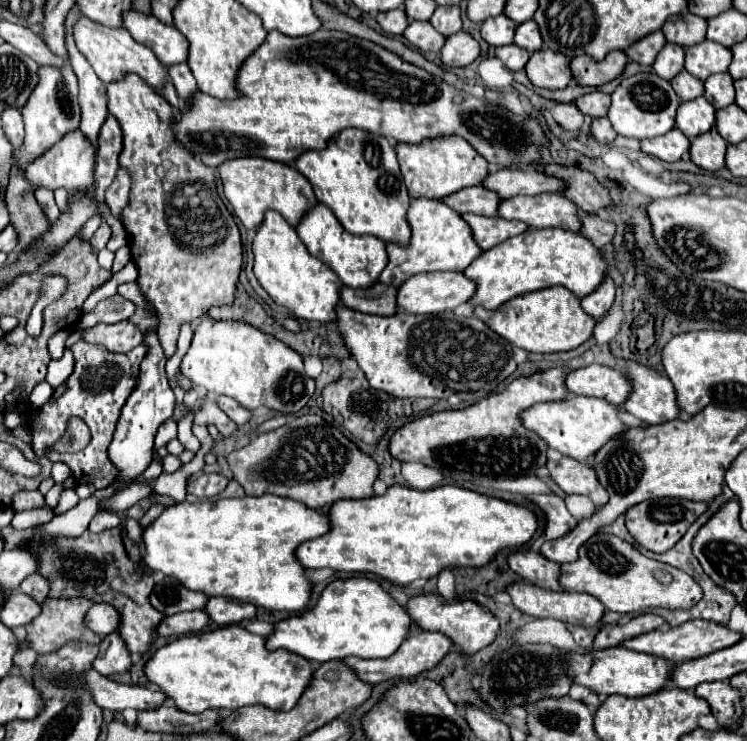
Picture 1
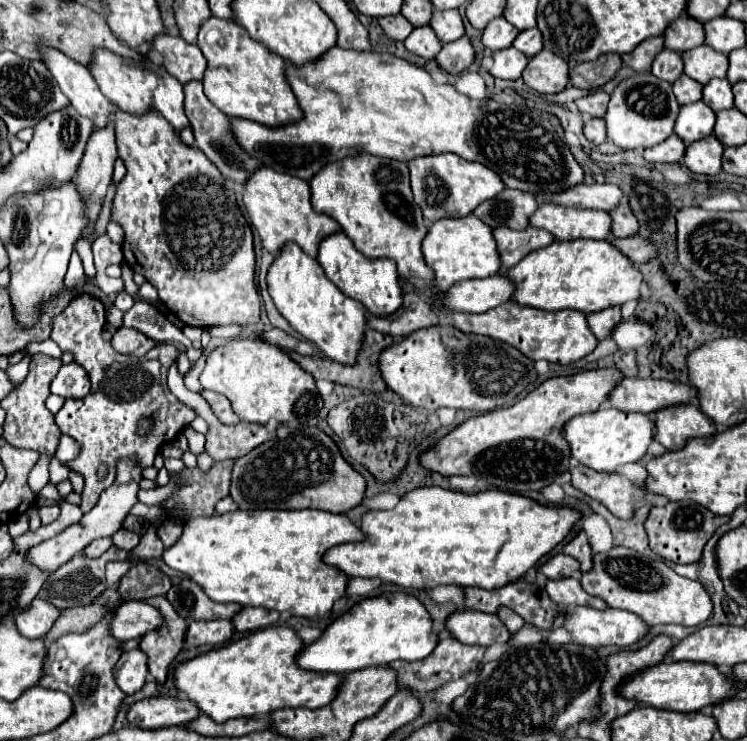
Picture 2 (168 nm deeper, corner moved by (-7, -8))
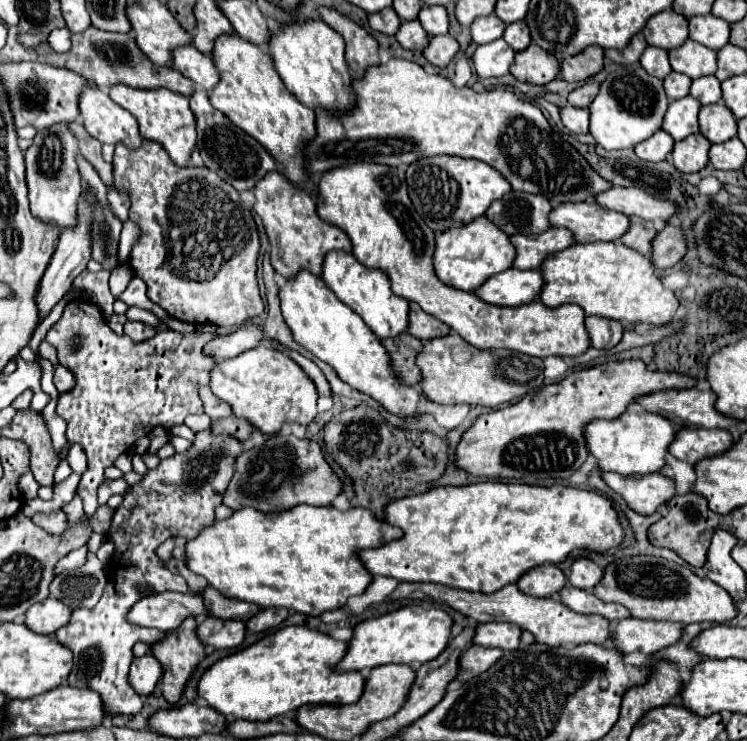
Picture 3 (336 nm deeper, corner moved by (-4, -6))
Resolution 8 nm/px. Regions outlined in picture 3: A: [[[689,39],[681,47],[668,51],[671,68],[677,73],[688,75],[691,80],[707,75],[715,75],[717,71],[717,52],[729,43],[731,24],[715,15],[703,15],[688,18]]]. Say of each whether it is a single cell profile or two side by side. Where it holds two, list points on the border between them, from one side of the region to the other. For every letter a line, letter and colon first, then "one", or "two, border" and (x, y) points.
A: two, border (689, 39), (700, 42), (716, 52)

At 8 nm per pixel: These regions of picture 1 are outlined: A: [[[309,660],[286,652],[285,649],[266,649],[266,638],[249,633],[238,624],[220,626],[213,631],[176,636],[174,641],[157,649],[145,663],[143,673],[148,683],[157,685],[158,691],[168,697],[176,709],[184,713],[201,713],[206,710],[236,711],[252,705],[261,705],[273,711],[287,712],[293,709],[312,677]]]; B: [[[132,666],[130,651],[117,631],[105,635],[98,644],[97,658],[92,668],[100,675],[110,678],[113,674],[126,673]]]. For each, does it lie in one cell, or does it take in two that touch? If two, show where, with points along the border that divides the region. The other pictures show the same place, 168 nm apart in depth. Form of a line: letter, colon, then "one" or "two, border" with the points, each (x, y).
A: one
B: one

